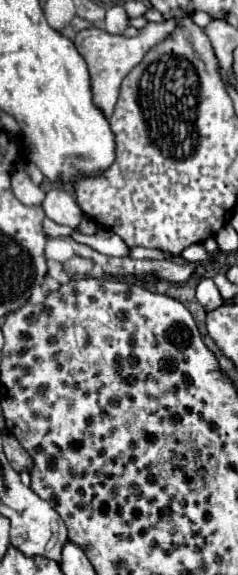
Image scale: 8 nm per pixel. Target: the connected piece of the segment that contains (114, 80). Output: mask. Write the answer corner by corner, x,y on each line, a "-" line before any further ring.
174,18
174,24
164,20
160,24
150,22
146,28
140,30
140,34
136,38
124,38
124,36
114,36
108,34
106,30
100,28
88,28
76,34
76,50
82,54
82,58
88,64
90,70
90,78
92,78
92,92
94,92
94,104
104,112
106,118
112,116
112,110
116,106
118,100
118,92
120,92
120,84
124,80
124,76
142,62
142,58
146,56
146,52
150,48
154,48
156,44
160,44
162,40
166,40
180,24
180,18

